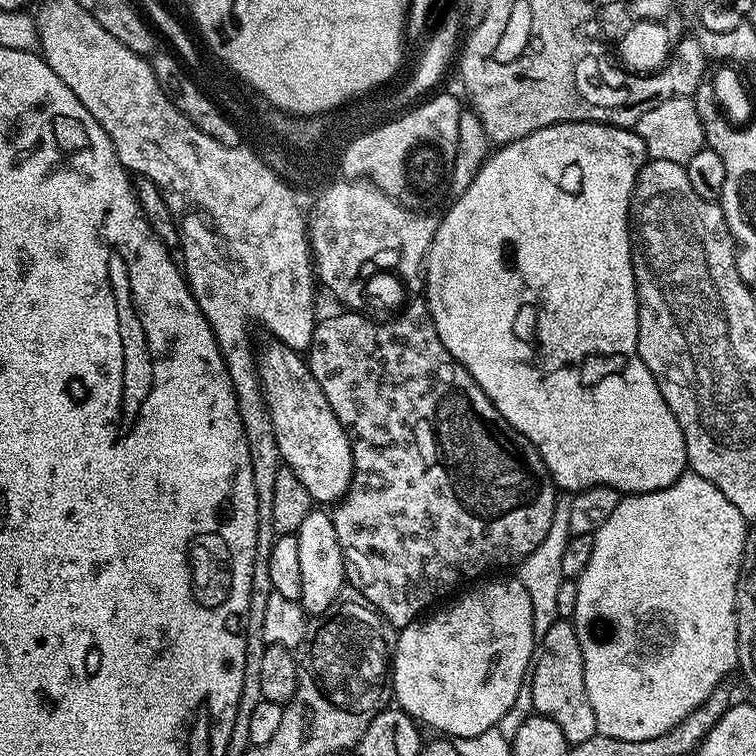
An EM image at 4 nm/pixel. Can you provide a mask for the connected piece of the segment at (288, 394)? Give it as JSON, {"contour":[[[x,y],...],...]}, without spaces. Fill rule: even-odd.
{"contour":[[[268,342],[264,349],[259,349],[258,371],[281,461],[298,474],[302,486],[310,490],[313,502],[320,506],[335,505],[344,499],[352,481],[352,444],[342,422],[330,410],[322,386],[318,386],[308,369],[307,359],[295,348]]]}

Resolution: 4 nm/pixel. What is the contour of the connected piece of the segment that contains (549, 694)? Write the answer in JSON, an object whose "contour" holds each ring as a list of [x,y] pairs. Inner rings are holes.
{"contour":[[[558,619],[538,645],[539,655],[530,668],[532,704],[539,715],[550,718],[562,726],[569,745],[576,745],[597,733],[594,706],[586,694],[586,674],[582,662],[582,646],[578,642],[576,625],[571,620]]]}

